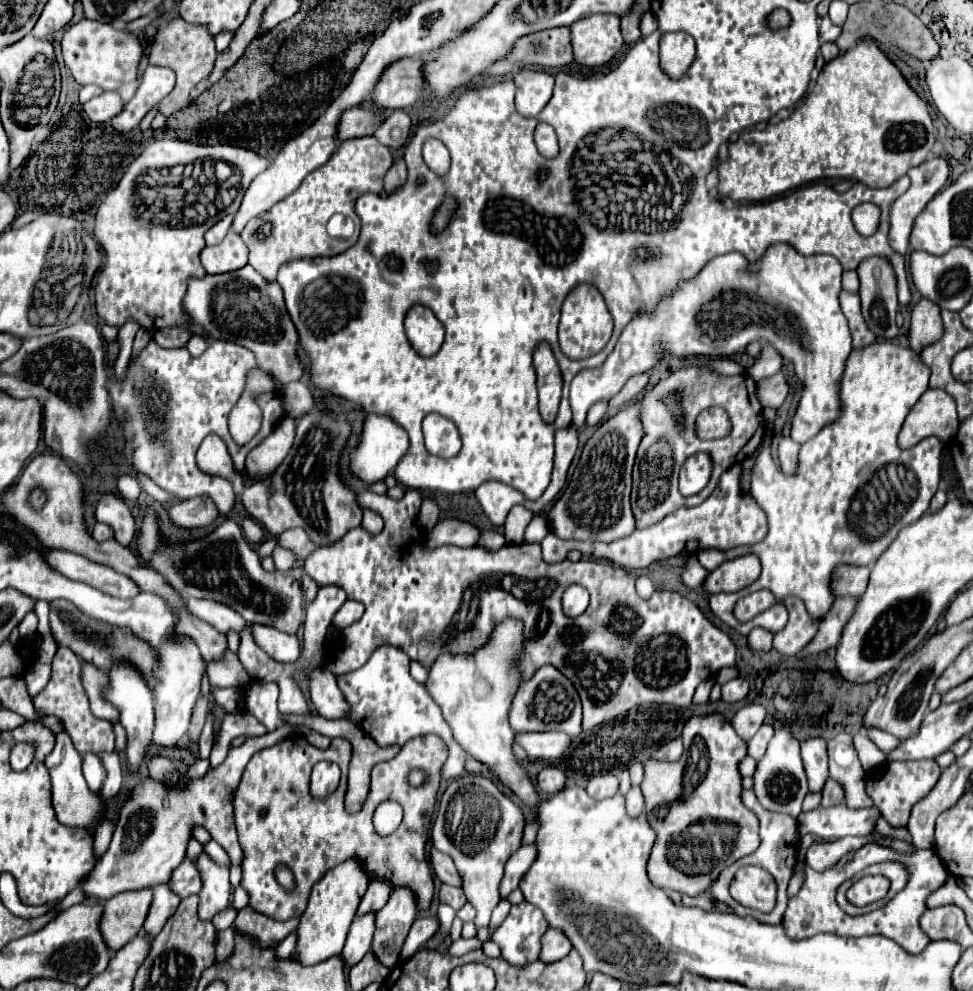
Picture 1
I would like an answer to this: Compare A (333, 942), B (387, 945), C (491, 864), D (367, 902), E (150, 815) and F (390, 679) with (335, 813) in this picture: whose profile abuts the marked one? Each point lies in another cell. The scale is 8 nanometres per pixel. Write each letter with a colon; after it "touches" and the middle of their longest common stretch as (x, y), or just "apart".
A: touches (332, 868)
B: touches (411, 894)
C: touches (434, 814)
D: touches (383, 880)
E: touches (237, 789)
F: touches (443, 744)

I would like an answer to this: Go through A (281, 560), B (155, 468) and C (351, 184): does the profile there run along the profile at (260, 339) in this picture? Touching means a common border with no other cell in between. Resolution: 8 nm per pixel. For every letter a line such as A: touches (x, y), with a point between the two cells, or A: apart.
A: apart
B: touches (239, 345)
C: touches (260, 274)

